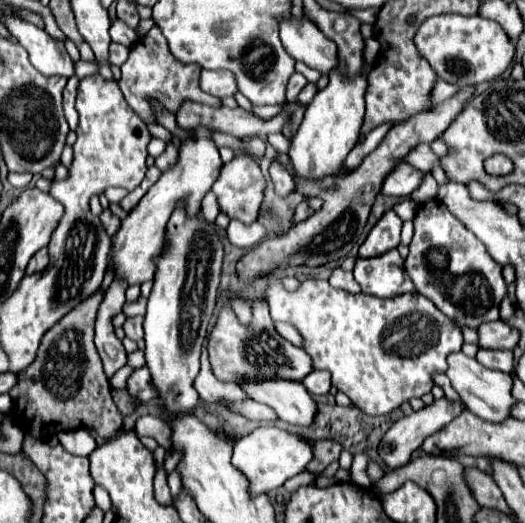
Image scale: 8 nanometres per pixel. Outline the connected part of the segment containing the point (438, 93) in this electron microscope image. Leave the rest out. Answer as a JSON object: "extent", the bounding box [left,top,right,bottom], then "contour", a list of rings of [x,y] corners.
{"extent":[433,79,459,103],"contour":[[[439,79],[437,85],[435,85],[435,89],[433,89],[433,99],[435,99],[435,103],[441,103],[441,101],[451,99],[451,95],[455,95],[455,93],[459,93],[459,87],[455,87],[455,85]]]}

